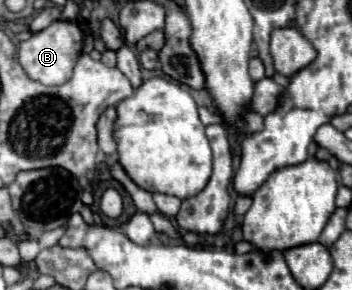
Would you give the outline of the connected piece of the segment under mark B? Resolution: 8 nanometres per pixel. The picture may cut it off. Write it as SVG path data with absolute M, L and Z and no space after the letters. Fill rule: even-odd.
M52 22L46 30L34 32L28 40L18 44L18 60L28 74L28 78L48 84L48 86L58 86L64 84L70 78L70 72L80 56L82 50L82 30L78 28L78 22Z

